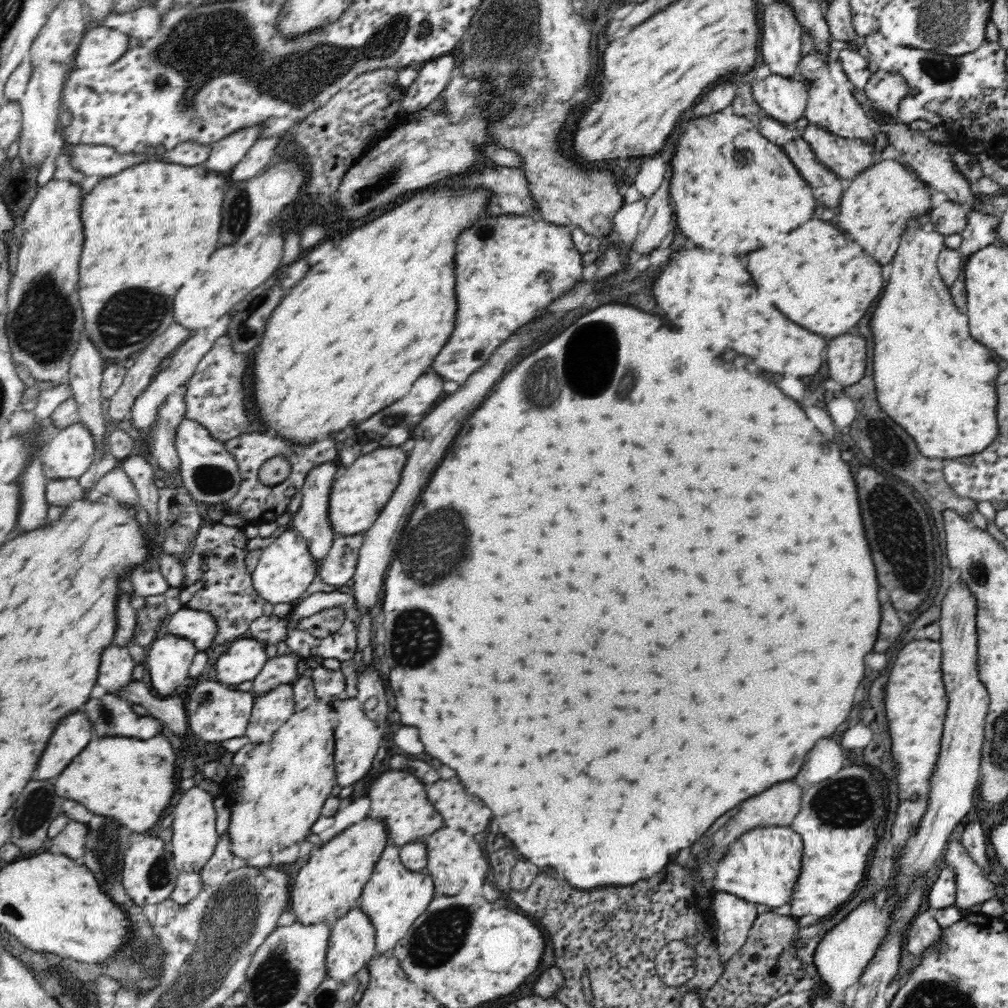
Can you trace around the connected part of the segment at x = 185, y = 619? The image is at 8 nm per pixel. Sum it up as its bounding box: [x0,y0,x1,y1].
[166,607,216,651]

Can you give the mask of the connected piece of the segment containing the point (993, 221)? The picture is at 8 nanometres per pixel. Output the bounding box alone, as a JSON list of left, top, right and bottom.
[958,209,1000,263]

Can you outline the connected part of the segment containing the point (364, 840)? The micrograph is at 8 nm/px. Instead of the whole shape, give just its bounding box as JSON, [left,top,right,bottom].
[287,817,389,924]

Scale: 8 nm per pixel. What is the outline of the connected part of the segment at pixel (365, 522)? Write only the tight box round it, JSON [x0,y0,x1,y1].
[328,446,409,536]

